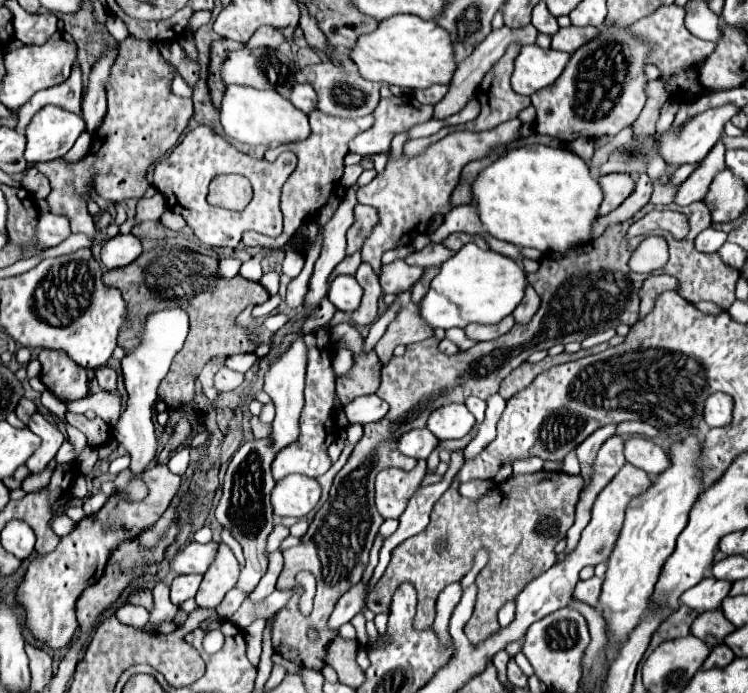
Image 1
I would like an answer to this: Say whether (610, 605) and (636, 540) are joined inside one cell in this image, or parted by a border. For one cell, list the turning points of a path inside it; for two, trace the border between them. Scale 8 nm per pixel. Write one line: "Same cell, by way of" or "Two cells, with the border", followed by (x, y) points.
Same cell, by way of (631, 573)

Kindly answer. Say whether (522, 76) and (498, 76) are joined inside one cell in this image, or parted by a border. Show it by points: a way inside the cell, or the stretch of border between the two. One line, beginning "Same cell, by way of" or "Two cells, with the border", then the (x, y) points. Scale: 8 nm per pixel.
Two cells, with the border (522, 46), (521, 52), (514, 62), (514, 71), (510, 78), (510, 84), (515, 93), (522, 96), (530, 96)

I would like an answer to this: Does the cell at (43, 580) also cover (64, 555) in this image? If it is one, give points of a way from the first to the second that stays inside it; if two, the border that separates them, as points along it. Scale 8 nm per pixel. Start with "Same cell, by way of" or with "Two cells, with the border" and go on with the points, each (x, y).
Same cell, by way of (57, 572)

